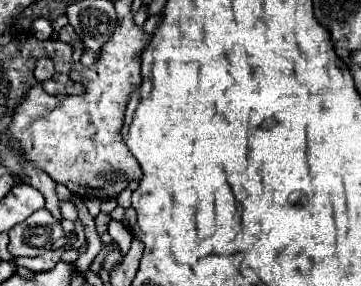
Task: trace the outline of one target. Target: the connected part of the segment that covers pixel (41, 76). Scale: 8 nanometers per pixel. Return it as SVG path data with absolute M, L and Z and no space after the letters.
M39 59L39 61L37 61L37 69L35 69L35 77L39 79L37 89L39 89L39 85L41 85L45 79L51 79L51 75L53 75L53 63L51 63L49 59Z

